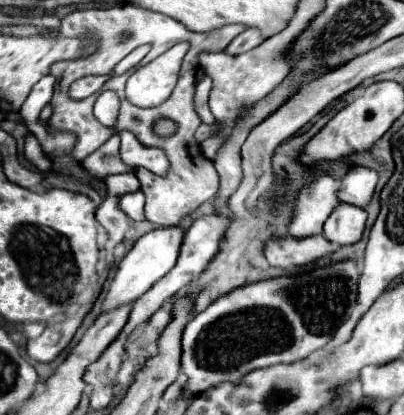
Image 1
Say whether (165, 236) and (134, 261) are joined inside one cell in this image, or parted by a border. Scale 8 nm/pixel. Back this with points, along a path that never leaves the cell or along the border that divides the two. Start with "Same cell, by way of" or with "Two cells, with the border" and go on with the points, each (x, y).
Same cell, by way of (151, 251)

